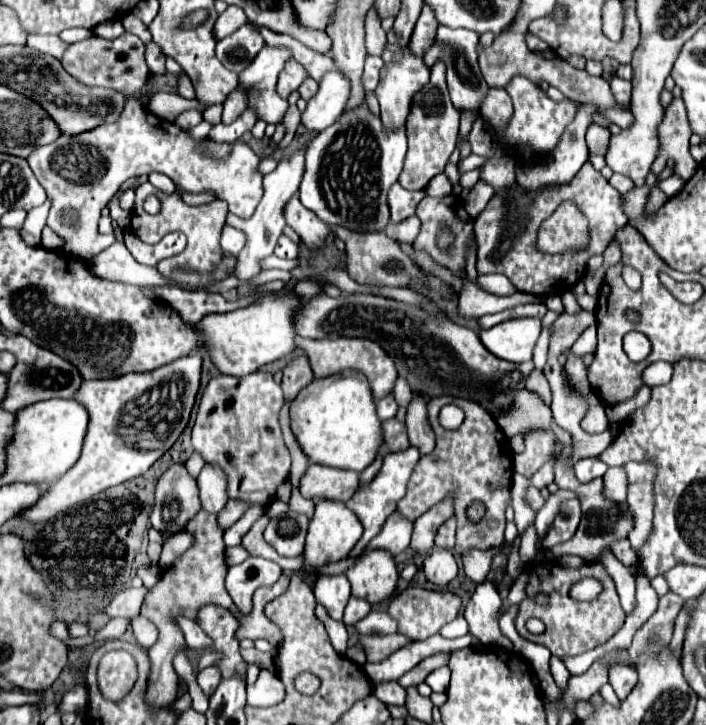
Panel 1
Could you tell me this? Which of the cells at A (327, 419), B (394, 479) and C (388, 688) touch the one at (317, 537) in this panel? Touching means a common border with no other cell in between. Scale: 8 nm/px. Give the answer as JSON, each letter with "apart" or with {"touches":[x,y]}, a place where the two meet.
{"A":"apart","B":{"touches":[361,524]},"C":"apart"}

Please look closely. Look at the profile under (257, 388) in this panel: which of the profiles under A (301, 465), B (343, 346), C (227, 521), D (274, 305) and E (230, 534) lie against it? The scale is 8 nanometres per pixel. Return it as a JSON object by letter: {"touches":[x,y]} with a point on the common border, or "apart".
{"A":{"touches":[284,441]},"B":"apart","C":{"touches":[240,501]},"D":{"touches":[243,375]},"E":{"touches":[255,506]}}

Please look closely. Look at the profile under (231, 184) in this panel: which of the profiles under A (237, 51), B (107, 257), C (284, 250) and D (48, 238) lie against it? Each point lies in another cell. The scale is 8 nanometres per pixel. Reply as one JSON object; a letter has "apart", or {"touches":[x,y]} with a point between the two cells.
{"A":"apart","B":{"touches":[103,250]},"C":"apart","D":{"touches":[56,234]}}

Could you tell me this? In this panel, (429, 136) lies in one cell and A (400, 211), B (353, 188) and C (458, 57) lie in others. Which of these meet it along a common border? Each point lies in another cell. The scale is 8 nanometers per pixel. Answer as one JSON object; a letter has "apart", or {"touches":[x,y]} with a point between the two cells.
{"A":{"touches":[408,188]},"B":{"touches":[405,153]},"C":{"touches":[446,85]}}

